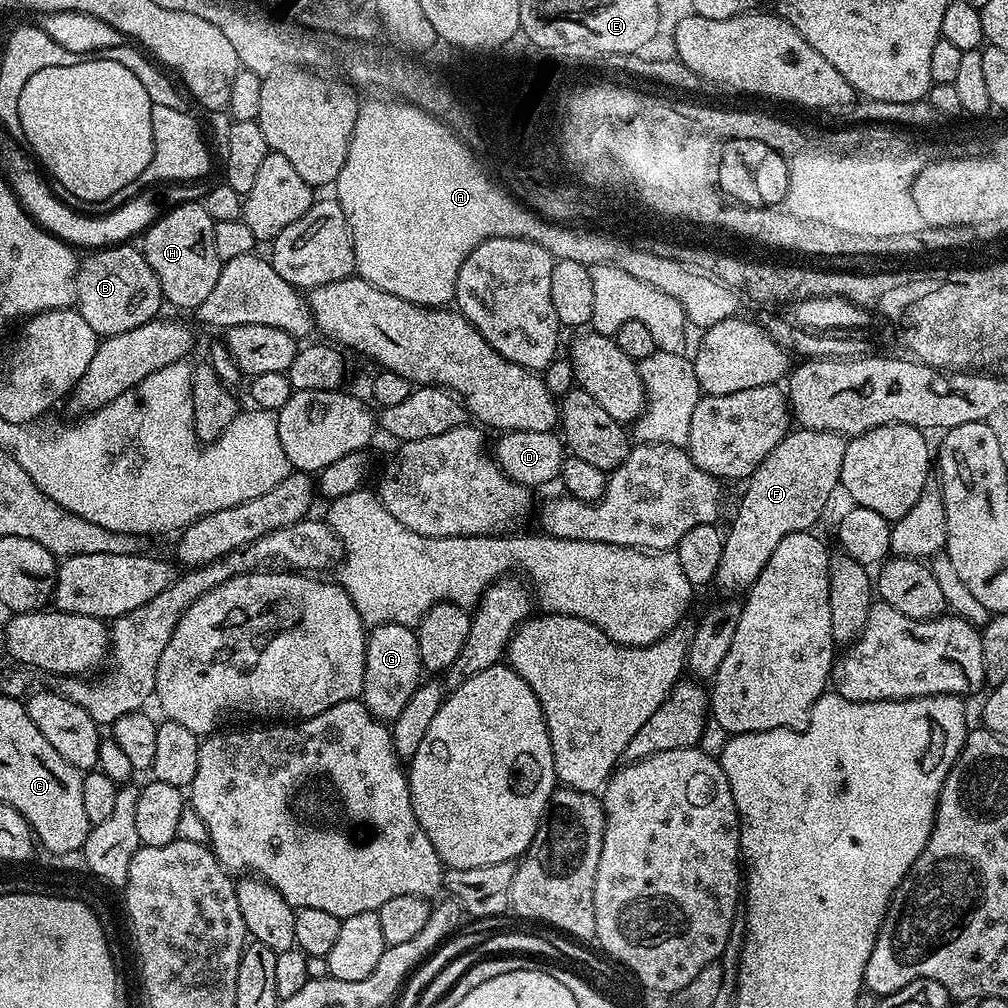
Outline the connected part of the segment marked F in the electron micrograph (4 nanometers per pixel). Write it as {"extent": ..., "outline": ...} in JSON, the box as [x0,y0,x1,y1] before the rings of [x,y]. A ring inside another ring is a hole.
{"extent":[715,428,848,594],"outline":[[[809,428],[789,431],[774,450],[754,470],[754,474],[748,477],[744,497],[736,508],[736,517],[732,525],[726,528],[724,545],[722,546],[722,562],[718,562],[716,571],[715,587],[720,587],[724,594],[743,593],[751,588],[752,583],[762,574],[766,562],[770,562],[770,554],[778,547],[778,542],[786,538],[791,532],[806,532],[815,529],[832,491],[837,491],[842,470],[842,454],[846,454],[848,440],[839,436],[836,432],[815,432]]]}

